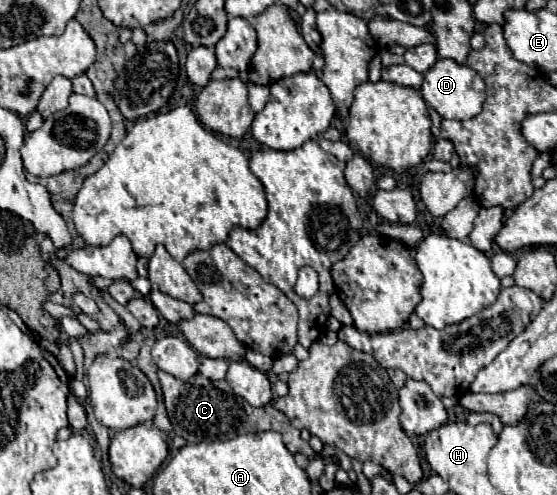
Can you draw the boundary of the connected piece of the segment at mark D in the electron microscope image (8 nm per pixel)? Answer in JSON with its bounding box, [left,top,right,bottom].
[422,59,486,119]

